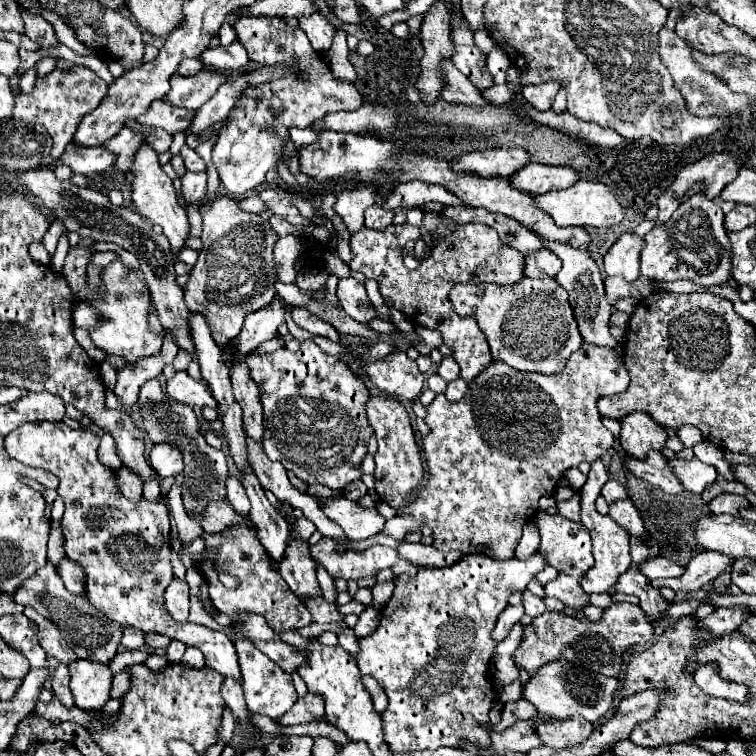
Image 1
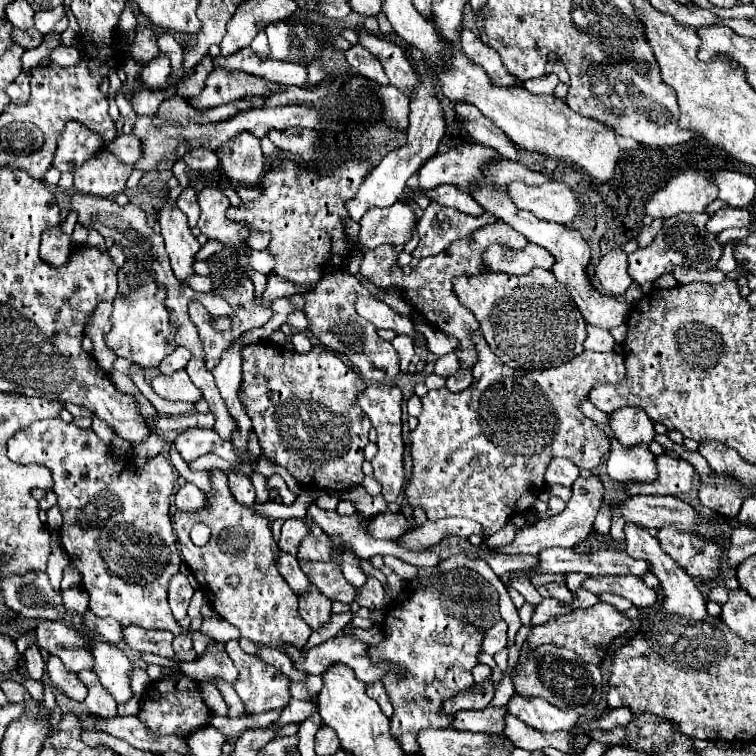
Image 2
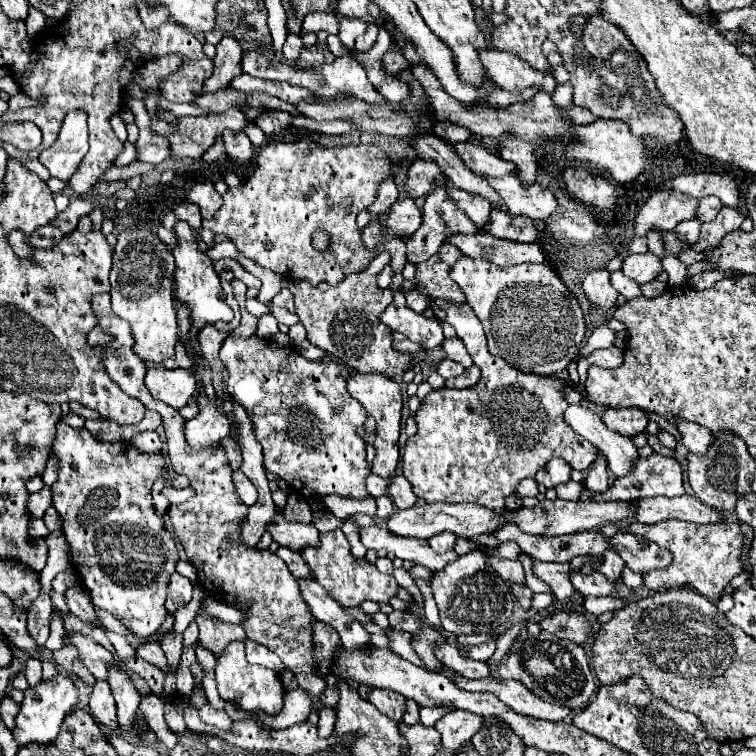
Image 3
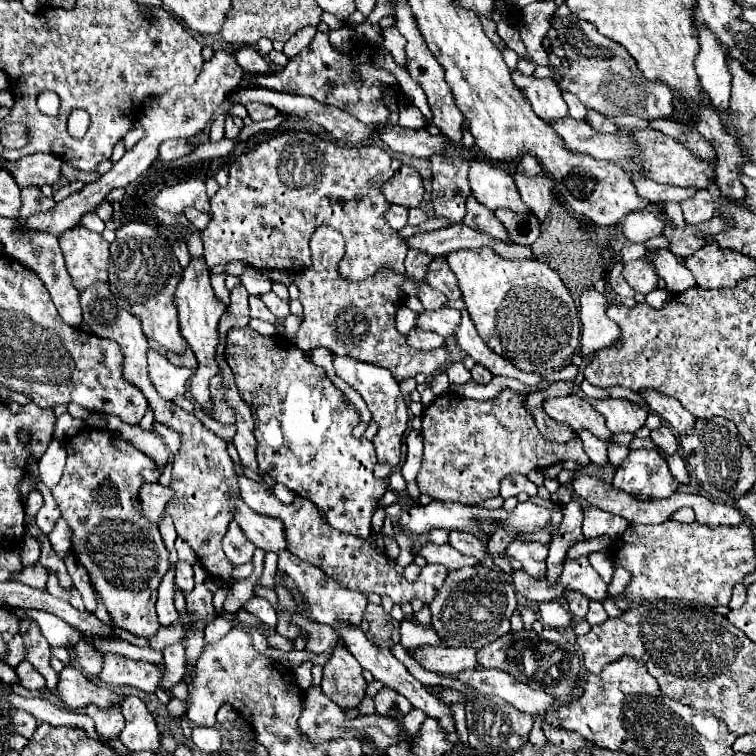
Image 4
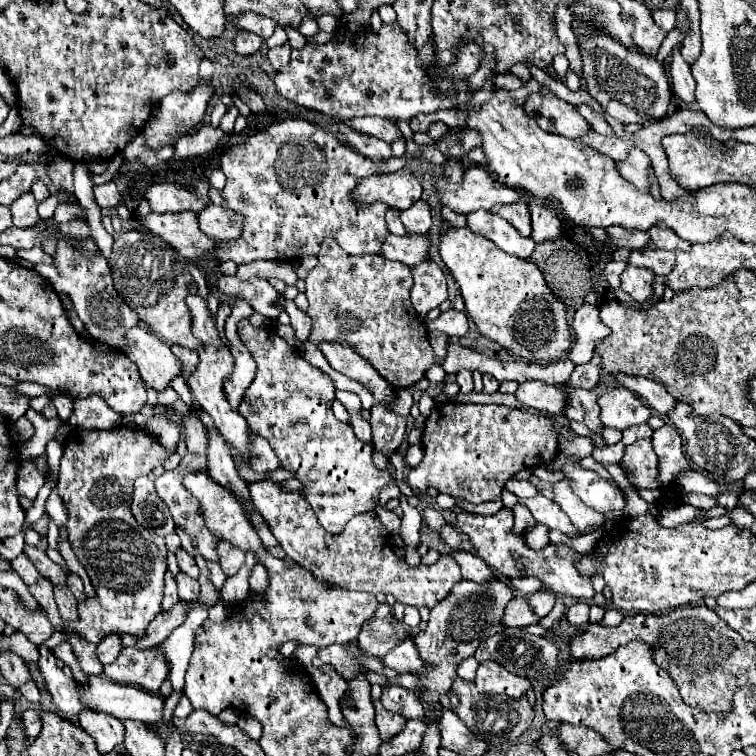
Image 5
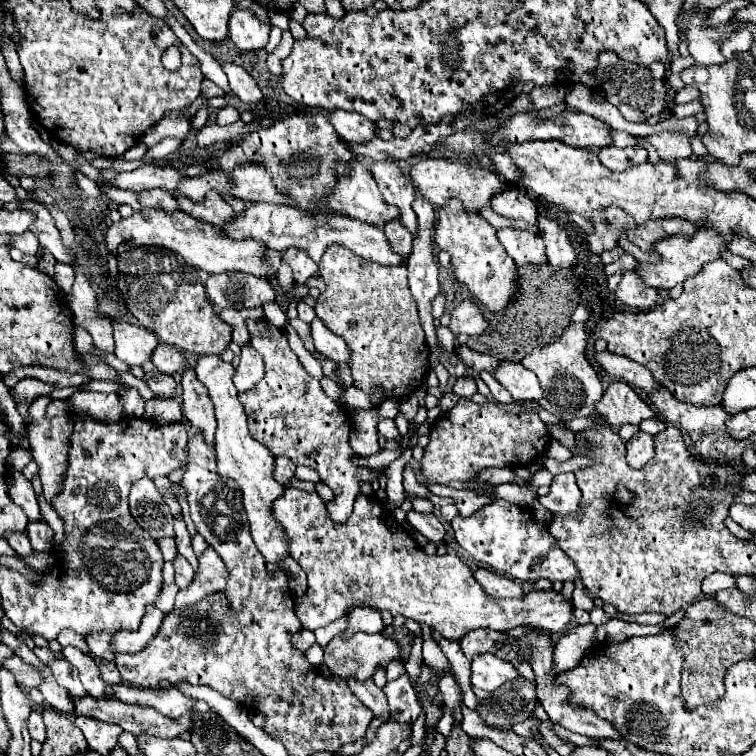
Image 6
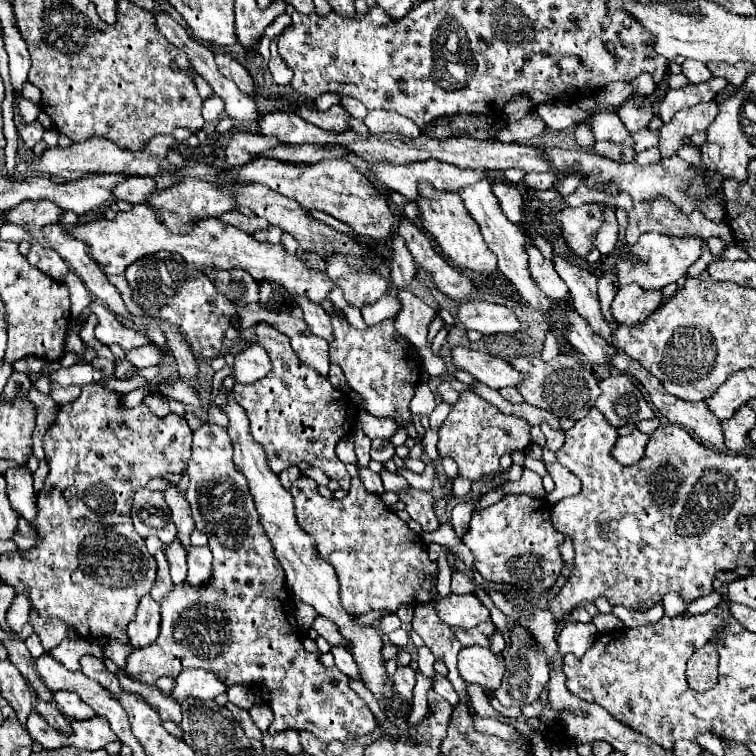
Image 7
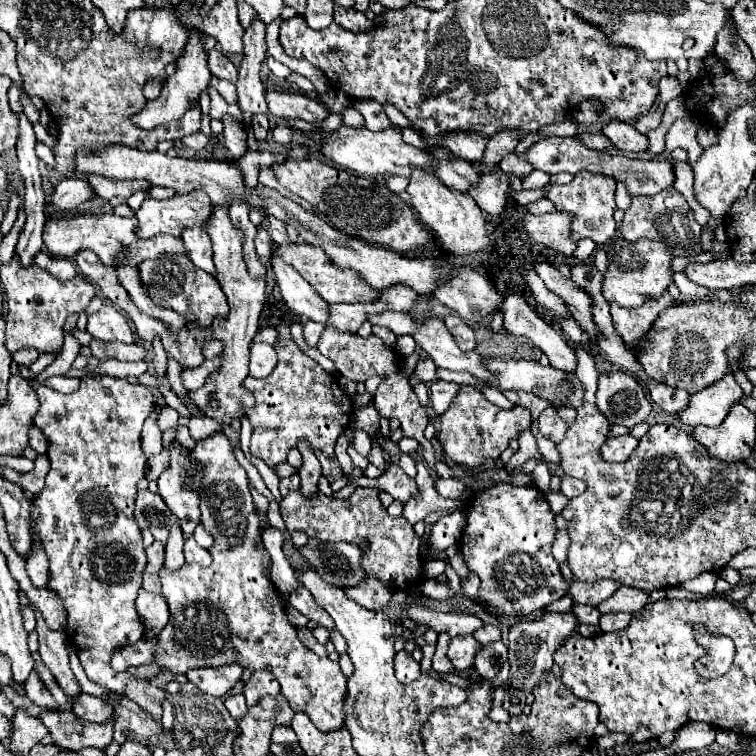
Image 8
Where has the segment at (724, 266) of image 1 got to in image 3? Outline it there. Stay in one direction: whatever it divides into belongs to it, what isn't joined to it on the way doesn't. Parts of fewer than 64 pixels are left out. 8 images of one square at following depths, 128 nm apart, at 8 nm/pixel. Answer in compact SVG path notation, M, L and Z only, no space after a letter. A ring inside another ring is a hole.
M692 218L692 220L684 220L680 222L676 228L662 232L662 242L668 254L674 254L676 258L684 252L690 250L692 244L698 242L698 234L700 234L700 220ZM652 252L630 254L624 260L622 272L638 284L648 284L648 282L656 280L656 276L662 272L662 260Z

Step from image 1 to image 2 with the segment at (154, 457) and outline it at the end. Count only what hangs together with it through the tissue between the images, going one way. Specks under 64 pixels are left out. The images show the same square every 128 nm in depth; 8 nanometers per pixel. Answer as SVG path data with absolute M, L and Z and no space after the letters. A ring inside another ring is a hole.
M188 428L174 440L174 450L186 460L192 462L202 454L216 454L232 464L240 464L230 442L224 442L212 428ZM273 475L267 477L267 483L270 489L276 488L278 490L279 496L281 499L284 499L282 502L288 505L288 486L286 485L283 478L279 475Z

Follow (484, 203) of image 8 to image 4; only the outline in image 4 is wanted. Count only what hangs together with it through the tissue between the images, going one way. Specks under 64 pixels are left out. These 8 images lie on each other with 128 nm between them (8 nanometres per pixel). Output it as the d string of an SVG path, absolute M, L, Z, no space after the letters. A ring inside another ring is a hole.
M496 210L496 218L504 224L508 236L516 244L534 244L540 234L540 220L534 214L516 214L508 210Z

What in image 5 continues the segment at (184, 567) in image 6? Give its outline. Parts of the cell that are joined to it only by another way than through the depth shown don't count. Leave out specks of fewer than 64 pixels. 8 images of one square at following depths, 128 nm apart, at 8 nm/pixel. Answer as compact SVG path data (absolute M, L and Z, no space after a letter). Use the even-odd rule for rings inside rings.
M178 574L176 582L178 582L178 596L180 596L180 600L184 600L184 602L196 602L198 600L198 594L200 594L198 580L188 578L186 574Z

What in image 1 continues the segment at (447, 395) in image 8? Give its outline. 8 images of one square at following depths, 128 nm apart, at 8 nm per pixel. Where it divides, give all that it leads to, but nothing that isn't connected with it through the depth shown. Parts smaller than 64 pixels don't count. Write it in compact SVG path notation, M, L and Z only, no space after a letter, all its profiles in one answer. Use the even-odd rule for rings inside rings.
M444 358L442 364L438 366L438 374L446 380L446 382L452 382L460 376L460 366L454 362L454 358Z

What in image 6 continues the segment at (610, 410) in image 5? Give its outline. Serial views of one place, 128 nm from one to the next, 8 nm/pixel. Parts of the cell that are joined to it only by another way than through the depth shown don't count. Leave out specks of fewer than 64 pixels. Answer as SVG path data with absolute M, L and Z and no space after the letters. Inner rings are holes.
M612 382L604 390L602 400L596 404L596 412L614 428L640 424L642 420L656 416L656 412L624 382Z

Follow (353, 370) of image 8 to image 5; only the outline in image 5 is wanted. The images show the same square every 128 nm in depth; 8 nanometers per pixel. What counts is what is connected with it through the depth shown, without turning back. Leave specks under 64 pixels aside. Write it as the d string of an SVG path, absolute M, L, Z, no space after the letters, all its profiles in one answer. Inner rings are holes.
M324 238L318 252L318 264L306 276L306 298L308 310L306 314L312 318L312 330L308 336L310 344L334 342L342 346L350 346L364 360L368 360L396 390L416 384L426 370L434 364L434 352L428 342L428 330L424 320L412 310L410 304L410 288L412 274L410 268L402 262L388 260L384 256L350 256L346 254L334 238Z

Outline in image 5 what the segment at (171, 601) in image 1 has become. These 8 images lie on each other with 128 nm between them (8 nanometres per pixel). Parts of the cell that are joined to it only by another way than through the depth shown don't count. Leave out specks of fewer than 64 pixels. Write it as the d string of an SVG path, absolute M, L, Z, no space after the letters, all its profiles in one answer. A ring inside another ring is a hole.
M178 550L176 552L176 560L178 560L178 568L180 568L180 572L184 572L184 574L188 574L190 578L198 578L198 574L200 574L200 570L198 570L198 566L196 566L196 560L186 552L186 550Z

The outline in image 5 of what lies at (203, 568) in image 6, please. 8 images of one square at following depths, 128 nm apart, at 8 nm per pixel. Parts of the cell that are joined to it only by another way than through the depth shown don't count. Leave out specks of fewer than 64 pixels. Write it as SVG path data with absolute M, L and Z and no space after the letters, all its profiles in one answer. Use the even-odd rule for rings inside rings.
M220 542L218 544L218 554L220 554L220 566L222 570L226 570L228 576L234 576L242 564L244 564L244 550L240 550L238 546L232 546L230 542ZM178 602L170 612L160 612L152 622L150 626L146 628L146 634L144 636L130 636L130 634L120 634L120 642L124 648L138 648L138 650L144 650L144 648L150 648L150 646L156 646L160 644L164 638L170 636L170 632L180 626L184 622L184 608L186 608L186 602Z

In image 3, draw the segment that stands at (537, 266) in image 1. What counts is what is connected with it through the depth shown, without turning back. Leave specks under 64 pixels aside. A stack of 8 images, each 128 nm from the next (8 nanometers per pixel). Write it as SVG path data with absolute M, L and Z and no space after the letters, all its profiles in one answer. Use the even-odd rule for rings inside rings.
M476 232L474 238L464 238L460 234L456 238L448 238L448 242L458 246L464 252L464 256L486 260L496 266L546 262L546 256L536 242L520 244L520 242L512 242L512 240L498 240L498 238L492 238L490 234L482 234L482 232Z

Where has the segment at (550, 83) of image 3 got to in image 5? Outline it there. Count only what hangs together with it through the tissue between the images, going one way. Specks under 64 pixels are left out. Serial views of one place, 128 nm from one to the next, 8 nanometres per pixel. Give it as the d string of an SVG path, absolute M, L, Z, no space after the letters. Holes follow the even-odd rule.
M532 92L528 98L530 100L526 104L526 110L528 114L532 114L532 118L536 118L538 126L542 126L544 130L568 138L580 138L580 134L586 134L590 130L590 126L576 112L576 108L560 100L558 96L550 92L546 96L540 96L538 92Z

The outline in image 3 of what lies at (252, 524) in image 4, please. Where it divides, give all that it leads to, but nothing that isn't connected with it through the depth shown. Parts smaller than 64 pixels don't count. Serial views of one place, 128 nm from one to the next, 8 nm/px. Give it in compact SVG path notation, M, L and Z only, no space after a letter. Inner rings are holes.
M280 514L266 526L272 532L272 538L280 546L288 546L296 552L302 552L304 548L320 546L320 532L314 528L314 524L300 524L300 522L286 522Z

